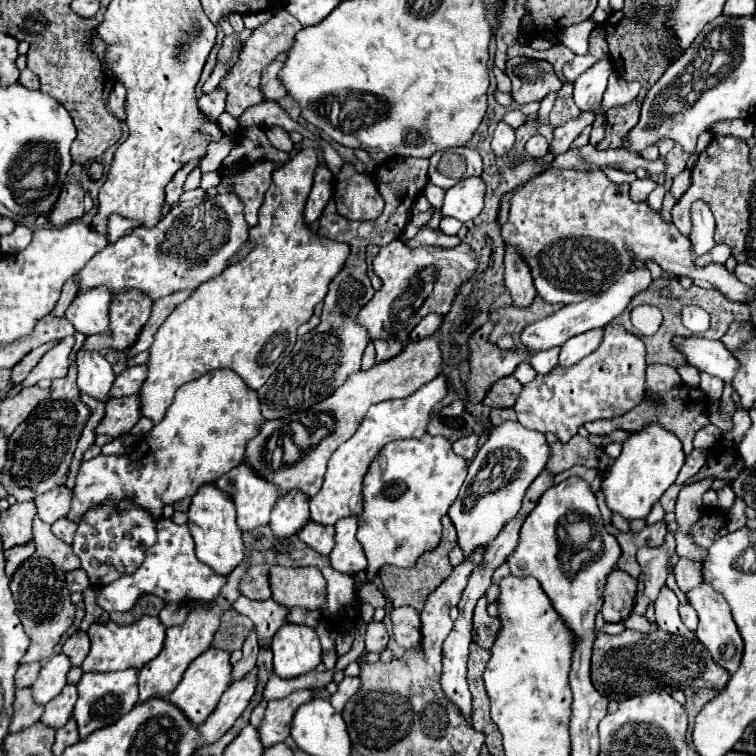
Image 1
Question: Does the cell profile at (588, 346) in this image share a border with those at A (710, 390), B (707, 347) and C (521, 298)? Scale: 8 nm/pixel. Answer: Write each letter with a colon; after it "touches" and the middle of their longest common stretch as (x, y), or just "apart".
A: apart
B: apart
C: apart

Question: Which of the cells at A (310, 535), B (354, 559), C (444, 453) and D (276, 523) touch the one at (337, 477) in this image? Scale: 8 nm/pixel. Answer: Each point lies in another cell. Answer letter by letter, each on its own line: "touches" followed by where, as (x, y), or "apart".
A: touches (320, 524)
B: touches (345, 518)
C: touches (376, 457)
D: touches (307, 509)

